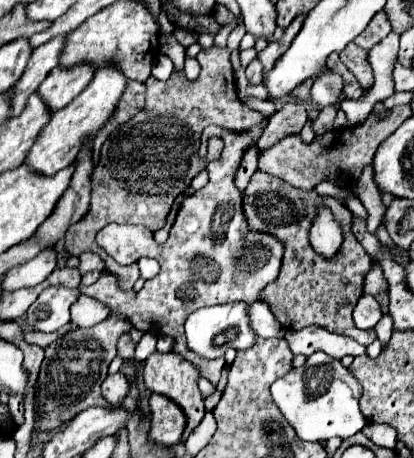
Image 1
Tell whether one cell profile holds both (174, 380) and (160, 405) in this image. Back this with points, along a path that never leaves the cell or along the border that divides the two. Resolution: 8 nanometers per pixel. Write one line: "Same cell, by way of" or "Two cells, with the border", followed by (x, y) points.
Two cells, with the border (153, 393), (166, 396), (184, 412), (184, 416), (186, 416), (186, 429), (183, 433), (183, 439)

